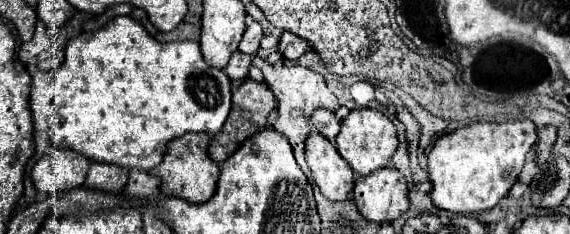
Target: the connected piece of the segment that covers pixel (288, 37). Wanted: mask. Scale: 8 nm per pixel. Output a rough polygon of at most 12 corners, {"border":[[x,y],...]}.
{"border":[[283,32],[279,52],[287,60],[297,60],[309,42],[293,32]]}

